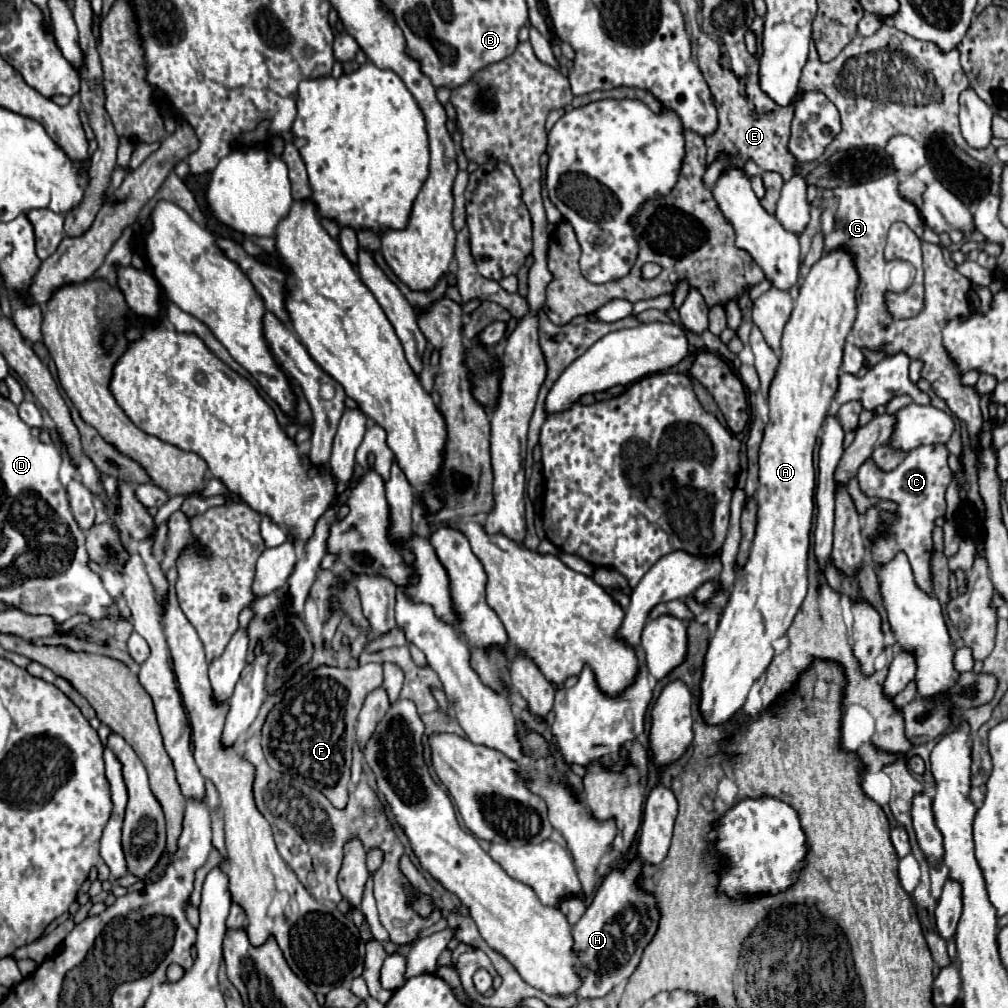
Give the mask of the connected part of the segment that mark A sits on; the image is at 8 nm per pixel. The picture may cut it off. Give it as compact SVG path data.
M833 251L821 257L809 271L801 287L793 313L785 325L781 341L781 361L769 389L769 423L759 449L759 489L757 489L757 531L751 555L739 579L731 589L729 603L719 619L717 631L709 643L703 679L699 713L707 725L727 725L745 705L753 683L767 671L773 661L773 641L783 637L791 627L807 593L807 553L810 549L813 495L815 495L815 467L813 449L817 445L819 429L829 413L831 401L839 387L839 367L843 363L843 345L855 323L855 289L859 277L853 259L845 251Z

